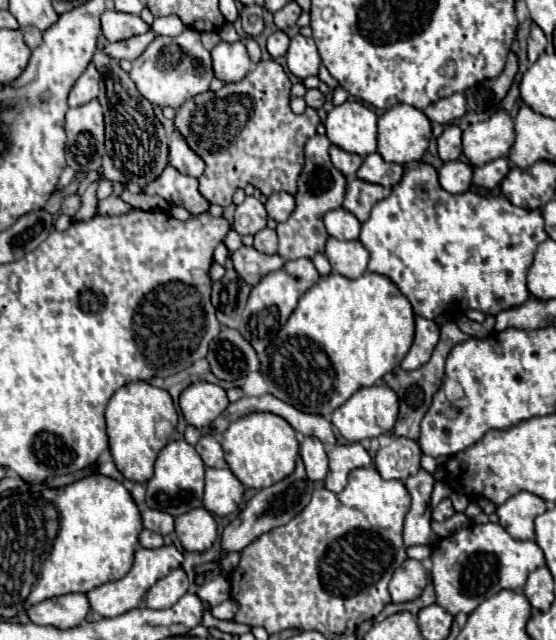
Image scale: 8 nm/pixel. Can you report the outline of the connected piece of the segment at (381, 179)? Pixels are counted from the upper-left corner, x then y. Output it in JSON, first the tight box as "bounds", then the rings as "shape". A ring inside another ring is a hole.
{"bounds":[357,153,403,189],"shape":[[[371,153],[363,161],[363,165],[359,167],[357,177],[363,179],[363,181],[377,183],[377,185],[383,185],[383,187],[391,189],[403,177],[403,167],[395,165],[395,163],[385,163],[379,153]]]}

